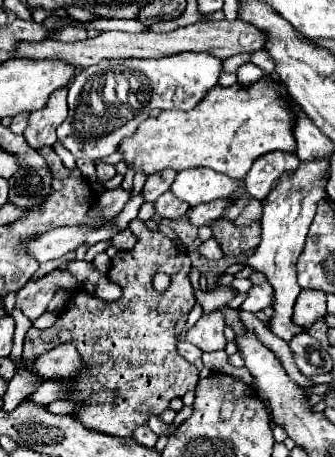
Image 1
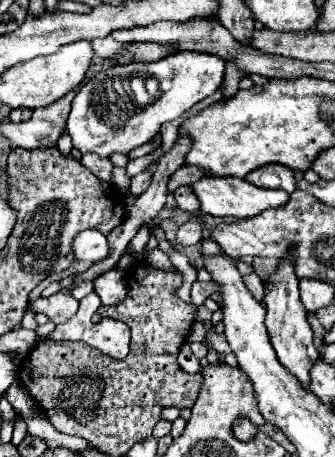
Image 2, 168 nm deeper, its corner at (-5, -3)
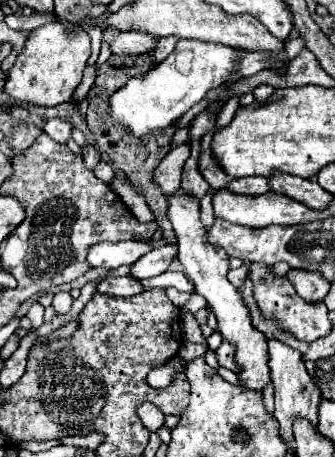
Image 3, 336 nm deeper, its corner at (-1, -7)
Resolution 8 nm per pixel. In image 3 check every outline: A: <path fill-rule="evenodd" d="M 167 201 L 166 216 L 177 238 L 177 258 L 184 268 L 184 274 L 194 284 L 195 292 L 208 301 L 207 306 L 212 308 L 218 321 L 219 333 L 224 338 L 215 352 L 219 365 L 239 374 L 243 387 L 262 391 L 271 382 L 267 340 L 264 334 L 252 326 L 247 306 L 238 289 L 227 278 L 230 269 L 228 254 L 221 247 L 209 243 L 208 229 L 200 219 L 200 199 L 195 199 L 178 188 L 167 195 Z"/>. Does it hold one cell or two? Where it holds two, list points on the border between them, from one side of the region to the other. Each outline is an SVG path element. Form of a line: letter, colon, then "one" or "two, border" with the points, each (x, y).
A: two, border (224, 339), (227, 339), (234, 346), (234, 359), (240, 369), (239, 373)

